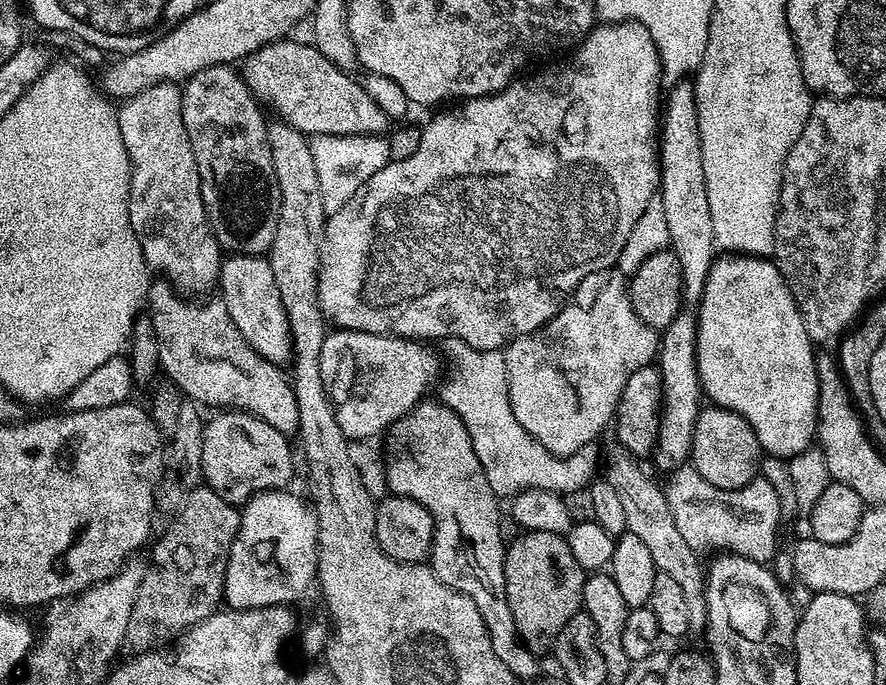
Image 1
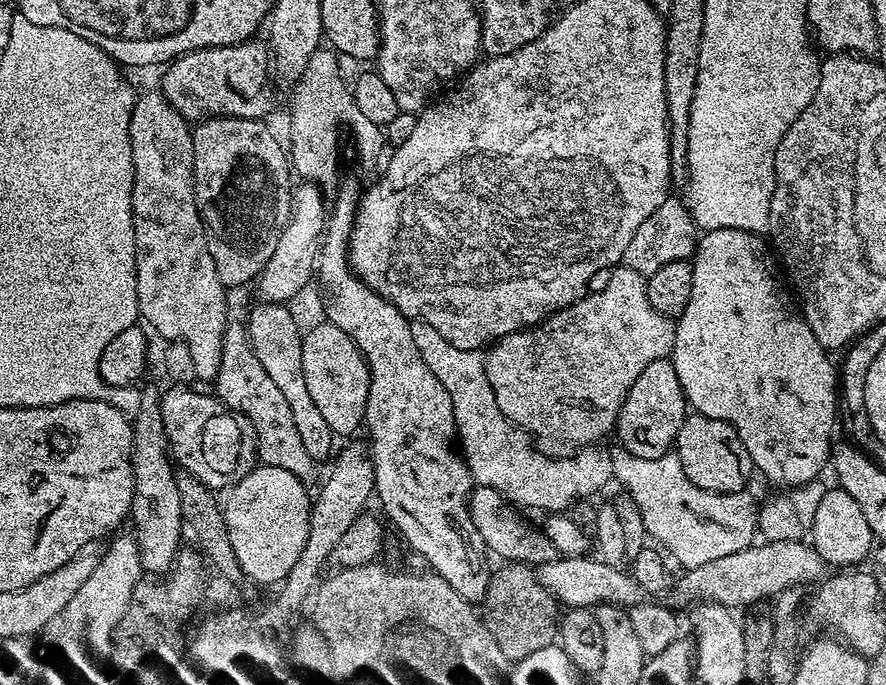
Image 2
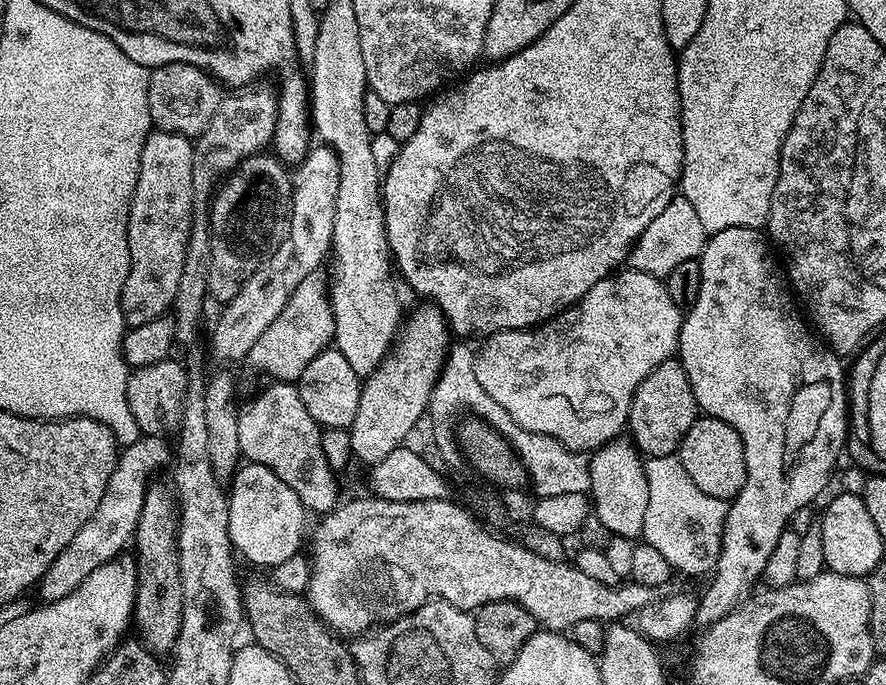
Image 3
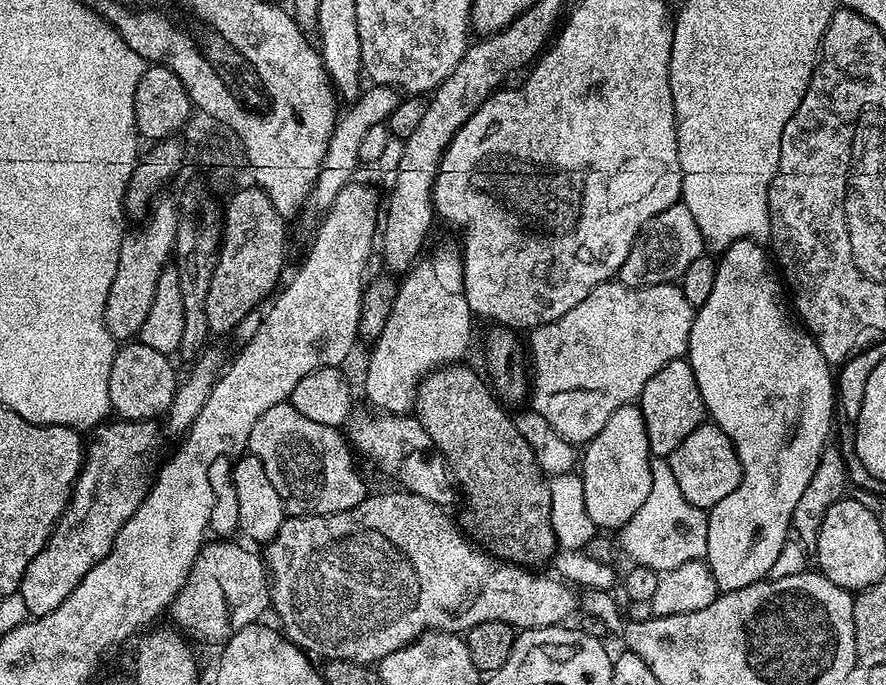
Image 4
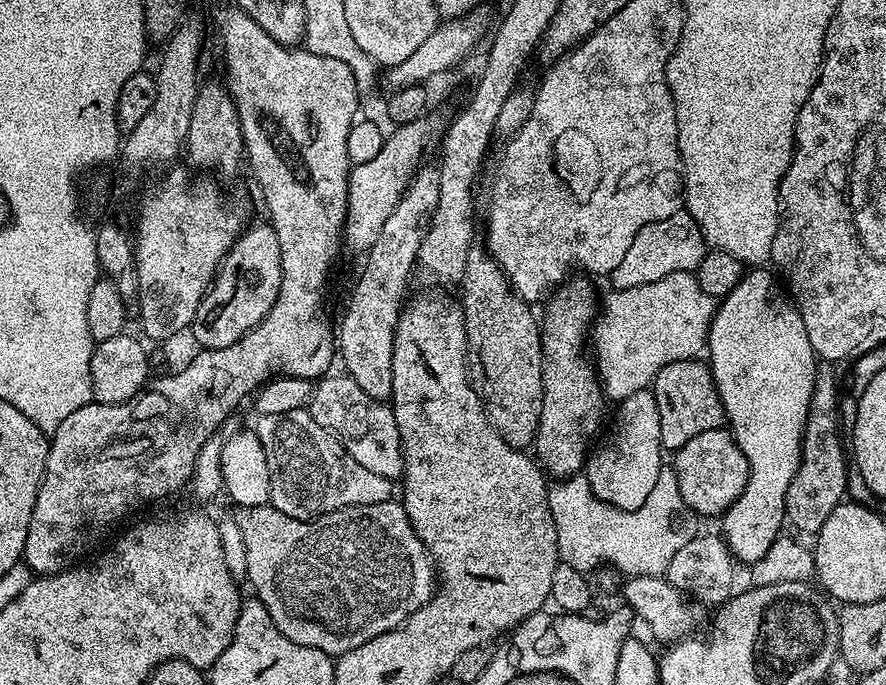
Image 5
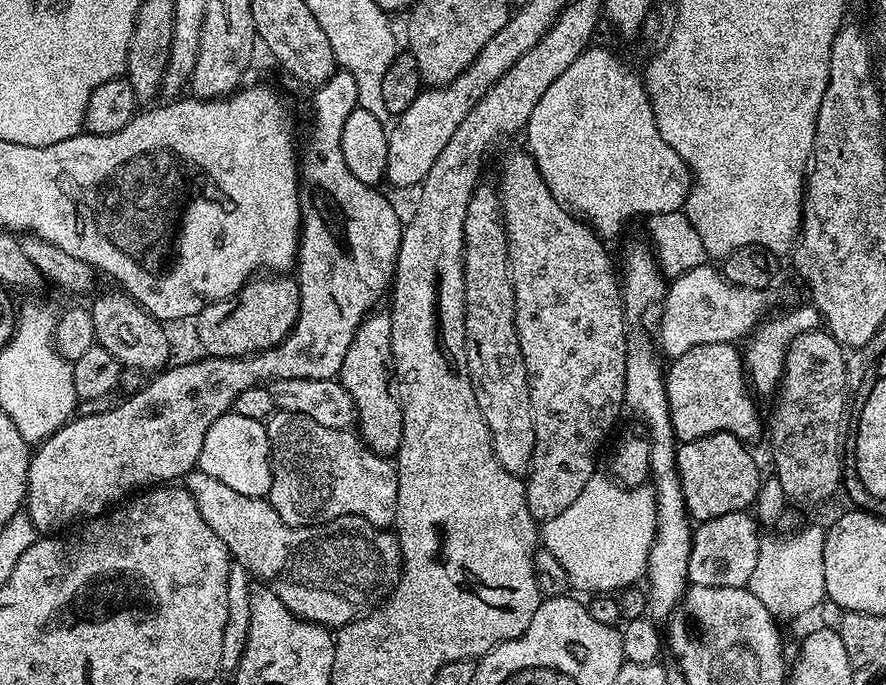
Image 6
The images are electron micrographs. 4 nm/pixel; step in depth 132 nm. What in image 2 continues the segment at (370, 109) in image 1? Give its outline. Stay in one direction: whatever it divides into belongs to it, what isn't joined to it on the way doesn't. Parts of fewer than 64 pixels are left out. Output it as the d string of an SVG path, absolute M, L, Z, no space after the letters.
M253 38L242 44L199 48L184 56L177 56L163 69L164 77L158 84L158 91L189 122L199 122L214 116L240 116L243 120L263 121L272 112L272 84L268 81L270 48L267 43L259 44L258 41L259 39Z

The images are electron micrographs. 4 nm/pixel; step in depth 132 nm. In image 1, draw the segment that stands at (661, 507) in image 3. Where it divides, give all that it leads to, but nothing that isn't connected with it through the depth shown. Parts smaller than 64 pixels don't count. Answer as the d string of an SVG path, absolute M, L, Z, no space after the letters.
M688 462L671 469L669 476L672 477L666 483L664 497L670 506L670 514L674 514L674 526L678 526L686 546L698 554L720 548L716 550L727 550L733 556L745 556L759 564L771 561L776 552L776 531L782 517L778 494L774 494L770 482L757 478L738 490L722 490L710 486L710 482L706 482Z

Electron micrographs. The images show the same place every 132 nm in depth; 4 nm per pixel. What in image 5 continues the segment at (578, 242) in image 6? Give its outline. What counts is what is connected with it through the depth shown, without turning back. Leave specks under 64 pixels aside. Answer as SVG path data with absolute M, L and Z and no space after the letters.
M565 279L564 283L547 297L543 305L545 308L540 330L544 397L542 418L538 422L534 441L534 456L549 477L556 476L552 478L574 476L585 467L586 457L593 443L592 435L600 428L600 419L604 416L604 404L606 405L599 375L589 359L587 362L584 358L586 341L598 315L598 296L596 300L591 279L572 279Z

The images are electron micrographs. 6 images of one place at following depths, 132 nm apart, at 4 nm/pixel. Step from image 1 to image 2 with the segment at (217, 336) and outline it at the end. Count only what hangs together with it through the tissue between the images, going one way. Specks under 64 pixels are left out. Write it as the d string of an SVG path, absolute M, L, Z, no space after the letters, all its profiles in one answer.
M229 323L224 332L222 366L216 375L214 387L215 395L225 408L250 418L256 431L256 455L260 464L278 466L282 470L290 470L290 474L300 480L311 481L318 468L317 461L306 454L306 446L302 446L302 438L294 426L294 414L290 414L290 402L282 398L282 390L278 390L278 386L270 382L270 374L262 370L262 362L258 362L248 342L248 329L243 323Z

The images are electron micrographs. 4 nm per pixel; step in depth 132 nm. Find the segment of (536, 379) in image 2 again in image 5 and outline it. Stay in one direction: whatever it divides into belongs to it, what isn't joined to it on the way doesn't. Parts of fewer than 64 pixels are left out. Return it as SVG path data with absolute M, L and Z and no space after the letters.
M675 272L674 274L666 274L666 278L658 278L658 282L650 282L646 286L634 286L633 288L617 288L609 291L609 296L603 297L602 303L598 308L598 315L590 329L590 348L596 351L596 360L594 358L594 367L599 375L600 383L604 389L605 397L609 401L619 402L630 398L630 394L634 394L634 390L642 390L649 387L655 380L658 370L662 370L662 366L670 366L670 362L682 362L699 357L705 351L708 343L708 331L712 325L712 316L716 312L718 303L717 297L706 294L706 290L702 290L702 286L698 286L695 275L690 272Z

